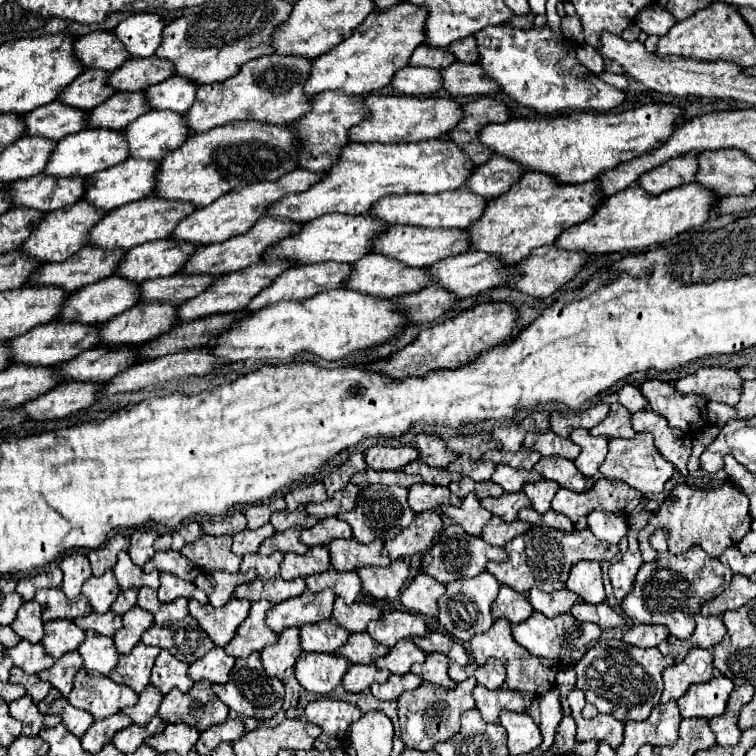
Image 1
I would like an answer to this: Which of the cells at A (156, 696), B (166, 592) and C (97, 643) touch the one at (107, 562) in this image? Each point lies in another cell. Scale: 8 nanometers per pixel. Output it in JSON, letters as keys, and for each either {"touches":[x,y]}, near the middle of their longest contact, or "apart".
{"A":"apart","B":"apart","C":"apart"}

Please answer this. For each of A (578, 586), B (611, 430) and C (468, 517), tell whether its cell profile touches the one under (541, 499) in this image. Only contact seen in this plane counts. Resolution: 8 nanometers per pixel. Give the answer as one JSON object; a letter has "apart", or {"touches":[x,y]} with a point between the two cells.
{"A":"apart","B":"apart","C":"apart"}

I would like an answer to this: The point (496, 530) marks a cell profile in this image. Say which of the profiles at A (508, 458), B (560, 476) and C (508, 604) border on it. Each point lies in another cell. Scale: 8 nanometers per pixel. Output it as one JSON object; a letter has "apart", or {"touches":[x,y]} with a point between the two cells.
{"A":"apart","B":"apart","C":"apart"}

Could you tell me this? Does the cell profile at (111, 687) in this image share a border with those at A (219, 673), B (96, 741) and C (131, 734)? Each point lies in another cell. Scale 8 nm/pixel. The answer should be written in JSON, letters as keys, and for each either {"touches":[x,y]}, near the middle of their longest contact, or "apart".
{"A":"apart","B":{"touches":[109,716]},"C":"apart"}

